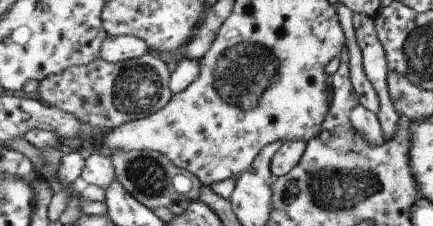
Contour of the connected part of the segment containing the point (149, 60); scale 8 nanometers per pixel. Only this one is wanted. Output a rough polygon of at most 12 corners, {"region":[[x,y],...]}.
{"region":[[150,51],[46,77],[46,105],[109,130],[158,113],[174,93]]}

